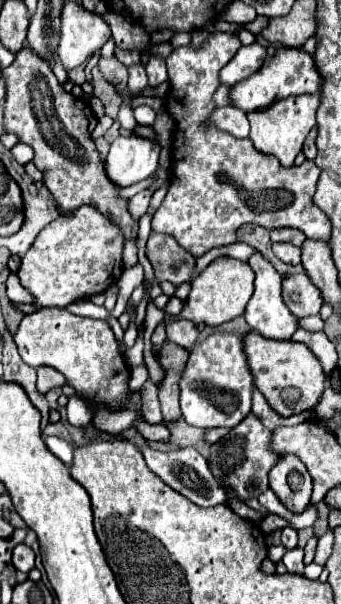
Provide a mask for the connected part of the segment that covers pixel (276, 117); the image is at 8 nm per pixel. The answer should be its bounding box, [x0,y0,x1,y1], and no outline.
[248,95,320,167]

